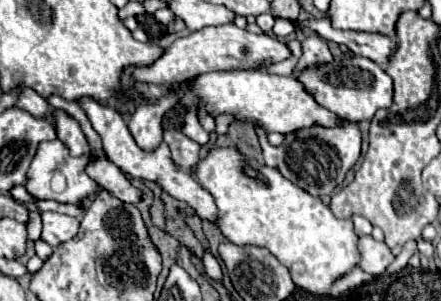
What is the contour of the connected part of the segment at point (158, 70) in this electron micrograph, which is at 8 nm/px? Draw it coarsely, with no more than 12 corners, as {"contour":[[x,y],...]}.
{"contour":[[233,23],[179,32],[131,79],[177,87],[209,71],[265,71],[291,53]]}

